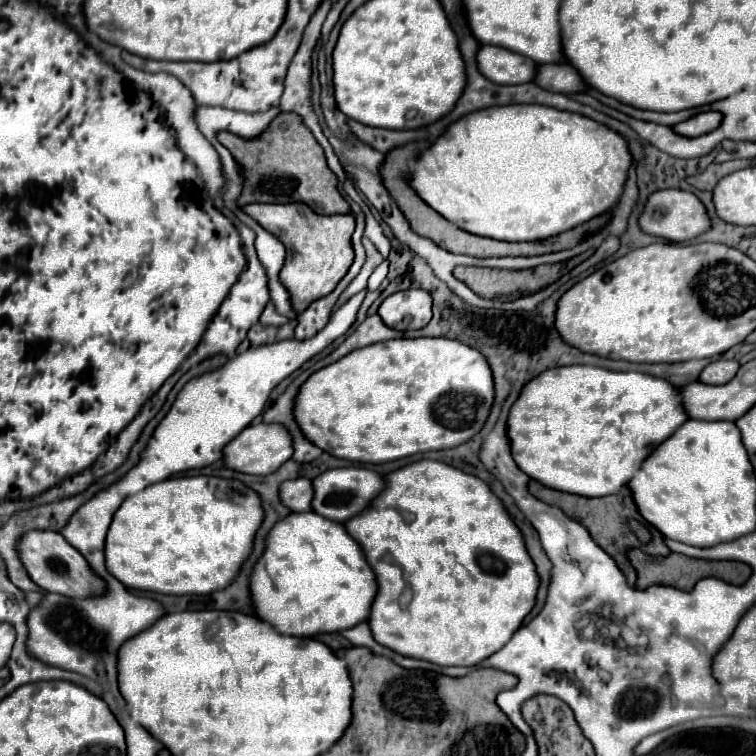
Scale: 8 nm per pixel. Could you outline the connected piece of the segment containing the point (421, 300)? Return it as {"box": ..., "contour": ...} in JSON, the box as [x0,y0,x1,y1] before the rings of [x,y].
{"box":[379,289,433,331],"contour":[[[423,289],[397,291],[381,303],[379,315],[383,323],[387,323],[387,327],[391,329],[397,329],[397,331],[421,329],[433,317],[431,295]]]}

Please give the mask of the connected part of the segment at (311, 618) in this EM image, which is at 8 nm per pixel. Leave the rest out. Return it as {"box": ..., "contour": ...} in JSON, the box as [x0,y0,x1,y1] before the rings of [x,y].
{"box":[251,513,377,637],"contour":[[[291,513],[281,519],[267,535],[267,549],[251,575],[251,595],[259,619],[271,623],[279,633],[295,637],[315,637],[319,633],[345,631],[369,619],[371,605],[377,597],[377,577],[361,545],[345,531],[343,523],[325,519],[323,515]]]}

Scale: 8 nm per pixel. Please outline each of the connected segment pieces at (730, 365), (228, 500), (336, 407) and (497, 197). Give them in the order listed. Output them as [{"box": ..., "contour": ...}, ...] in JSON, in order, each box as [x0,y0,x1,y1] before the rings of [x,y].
[{"box":[699,361,739,385],"contour":[[[715,361],[703,369],[699,381],[707,385],[723,385],[735,377],[737,369],[739,369],[737,361]]]},{"box":[105,475,265,595],"contour":[[[209,475],[173,477],[129,495],[113,517],[105,541],[107,569],[137,591],[155,591],[165,595],[209,595],[235,581],[243,563],[253,551],[253,537],[263,525],[265,509],[257,491],[239,479]]]},{"box":[295,337,495,463],"contour":[[[433,337],[433,339],[393,339],[387,343],[377,343],[371,347],[363,347],[359,351],[353,351],[351,355],[345,355],[343,359],[331,363],[329,367],[319,369],[317,373],[313,373],[301,387],[299,391],[299,399],[295,401],[295,419],[299,419],[299,427],[303,427],[303,433],[307,433],[307,437],[311,439],[311,443],[315,443],[317,447],[323,447],[327,453],[347,459],[347,461],[359,461],[359,463],[389,463],[395,459],[403,459],[403,457],[411,457],[417,453],[427,453],[427,451],[439,451],[439,449],[451,449],[457,447],[461,443],[467,443],[469,439],[473,439],[485,425],[489,411],[493,407],[495,401],[495,383],[493,383],[493,371],[487,363],[487,359],[483,355],[479,355],[479,351],[467,347],[465,343],[447,339],[447,337]]]},{"box":[411,105,631,241],"contour":[[[503,105],[451,123],[415,163],[411,187],[459,229],[501,241],[541,241],[609,211],[625,191],[631,163],[627,141],[603,123],[545,105]]]}]

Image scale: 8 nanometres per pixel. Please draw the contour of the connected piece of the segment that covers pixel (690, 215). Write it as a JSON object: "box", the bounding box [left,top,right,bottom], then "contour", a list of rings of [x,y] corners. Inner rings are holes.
{"box":[639,189,713,243],"contour":[[[665,189],[665,191],[657,191],[655,195],[651,195],[645,205],[645,211],[639,219],[639,225],[645,233],[663,237],[663,239],[675,241],[675,243],[691,241],[691,239],[707,233],[713,227],[705,205],[693,193],[681,191],[681,189]]]}

